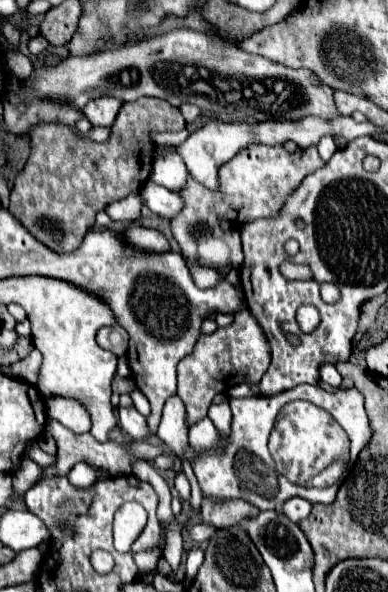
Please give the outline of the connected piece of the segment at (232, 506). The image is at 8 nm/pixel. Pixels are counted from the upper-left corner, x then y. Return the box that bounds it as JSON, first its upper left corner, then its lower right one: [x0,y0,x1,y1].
[202,500,258,530]

